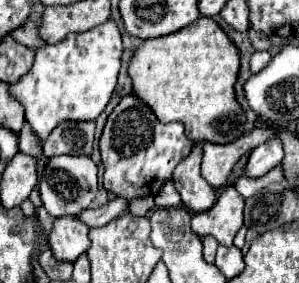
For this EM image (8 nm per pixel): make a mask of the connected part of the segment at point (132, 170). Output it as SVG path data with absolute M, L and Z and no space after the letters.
M124 96L108 116L100 138L100 152L104 164L104 188L118 198L132 200L136 196L156 196L164 182L172 180L178 162L190 154L192 140L184 136L184 124L162 124L152 110L136 96Z

